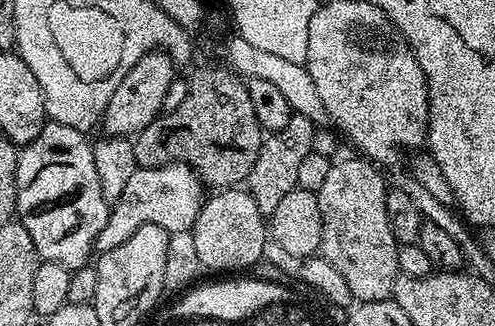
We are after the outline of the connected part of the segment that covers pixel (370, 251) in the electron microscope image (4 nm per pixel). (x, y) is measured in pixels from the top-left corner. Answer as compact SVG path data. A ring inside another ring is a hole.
M364 157L356 158L358 159L344 159L341 163L333 162L330 173L326 176L326 182L323 183L322 189L316 192L318 209L322 213L322 241L319 254L326 261L330 261L330 265L334 265L338 273L342 273L346 285L350 285L353 300L373 303L393 298L392 290L400 275L398 265L400 247L390 229L390 217L386 213L389 184L384 184L384 179L380 176L381 168L375 162Z

